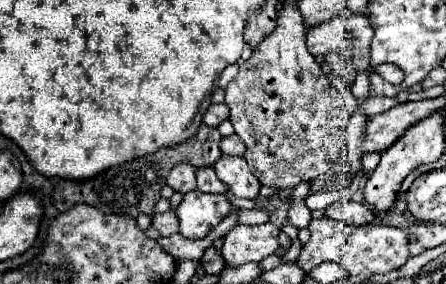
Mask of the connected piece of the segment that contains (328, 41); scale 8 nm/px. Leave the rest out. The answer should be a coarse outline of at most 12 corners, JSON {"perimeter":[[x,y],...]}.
{"perimeter":[[346,20],[310,28],[306,44],[312,56],[342,54],[352,48]]}

